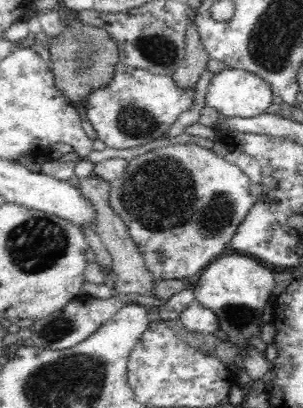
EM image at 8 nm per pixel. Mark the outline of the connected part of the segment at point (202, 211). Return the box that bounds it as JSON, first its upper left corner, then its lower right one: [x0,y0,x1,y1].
[108,144,255,280]

